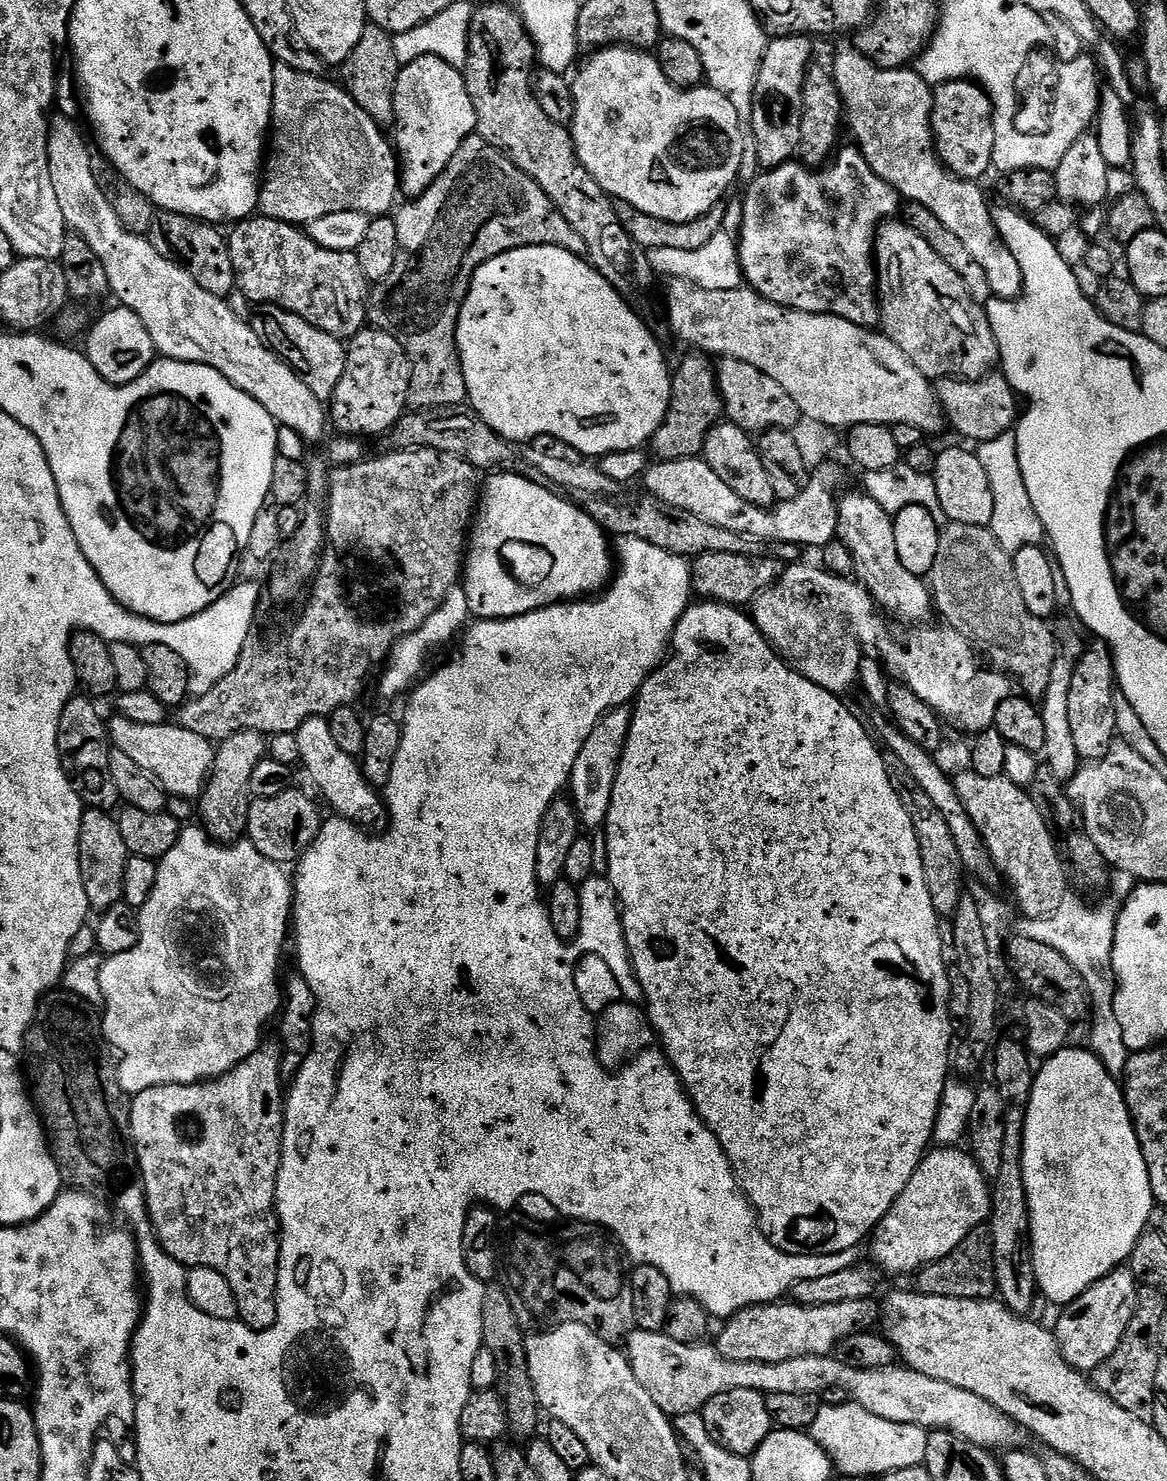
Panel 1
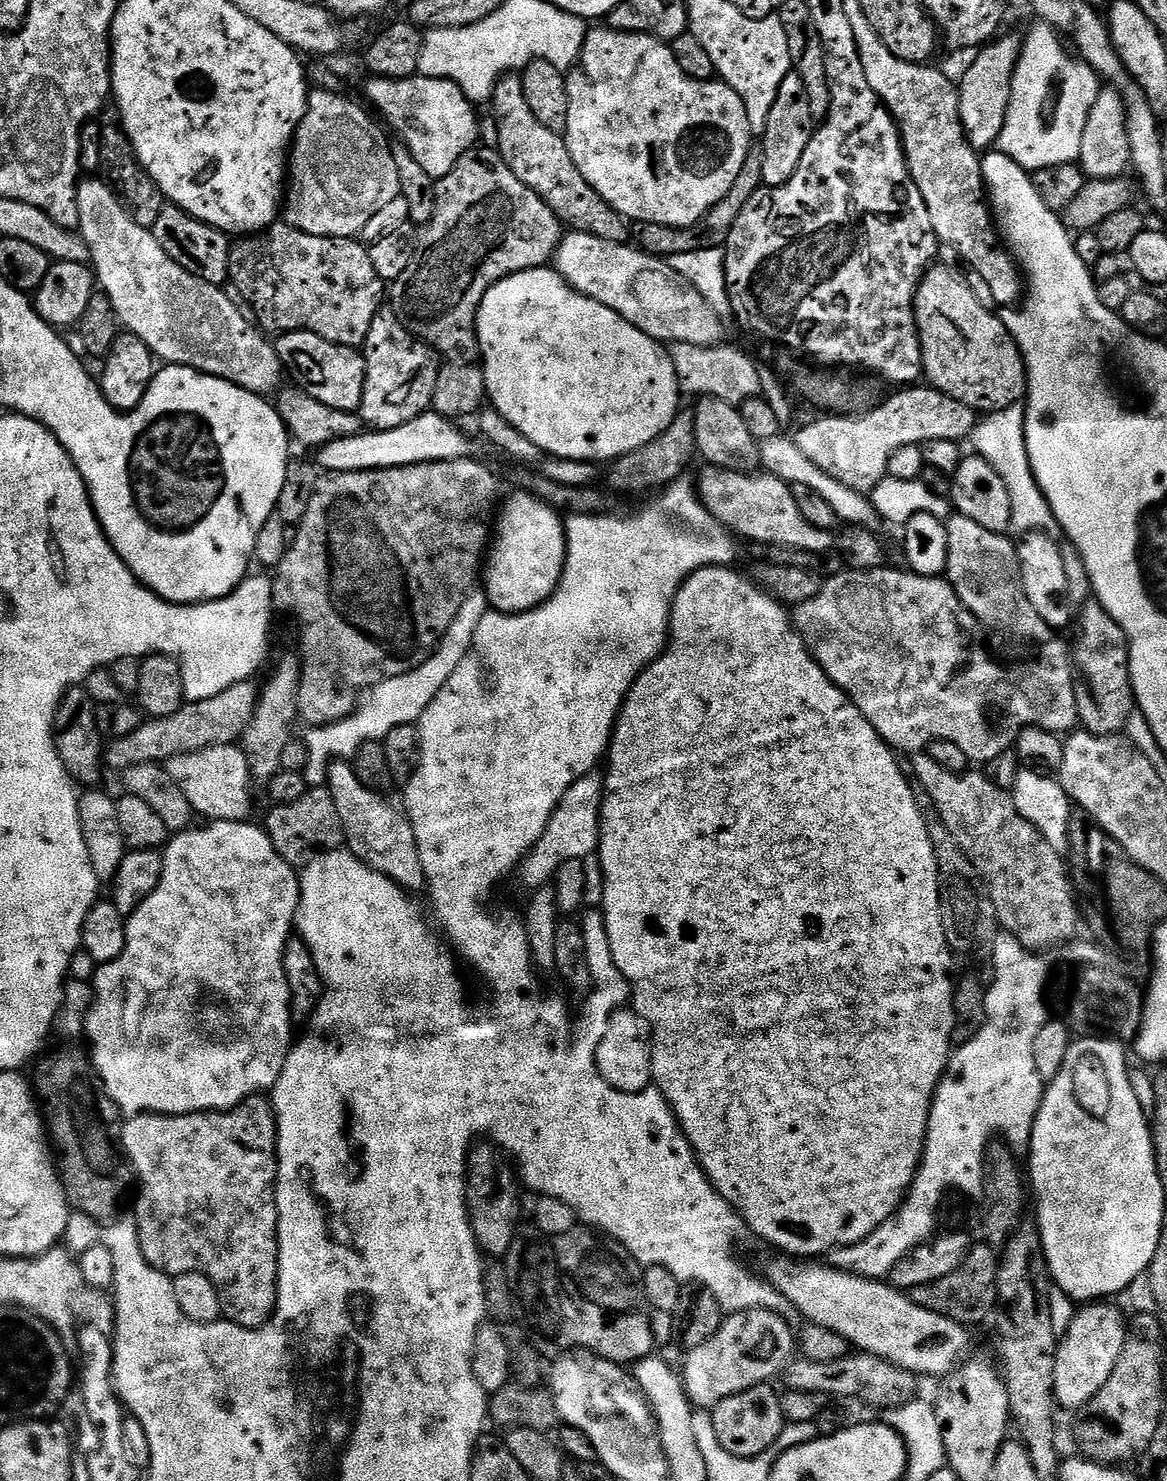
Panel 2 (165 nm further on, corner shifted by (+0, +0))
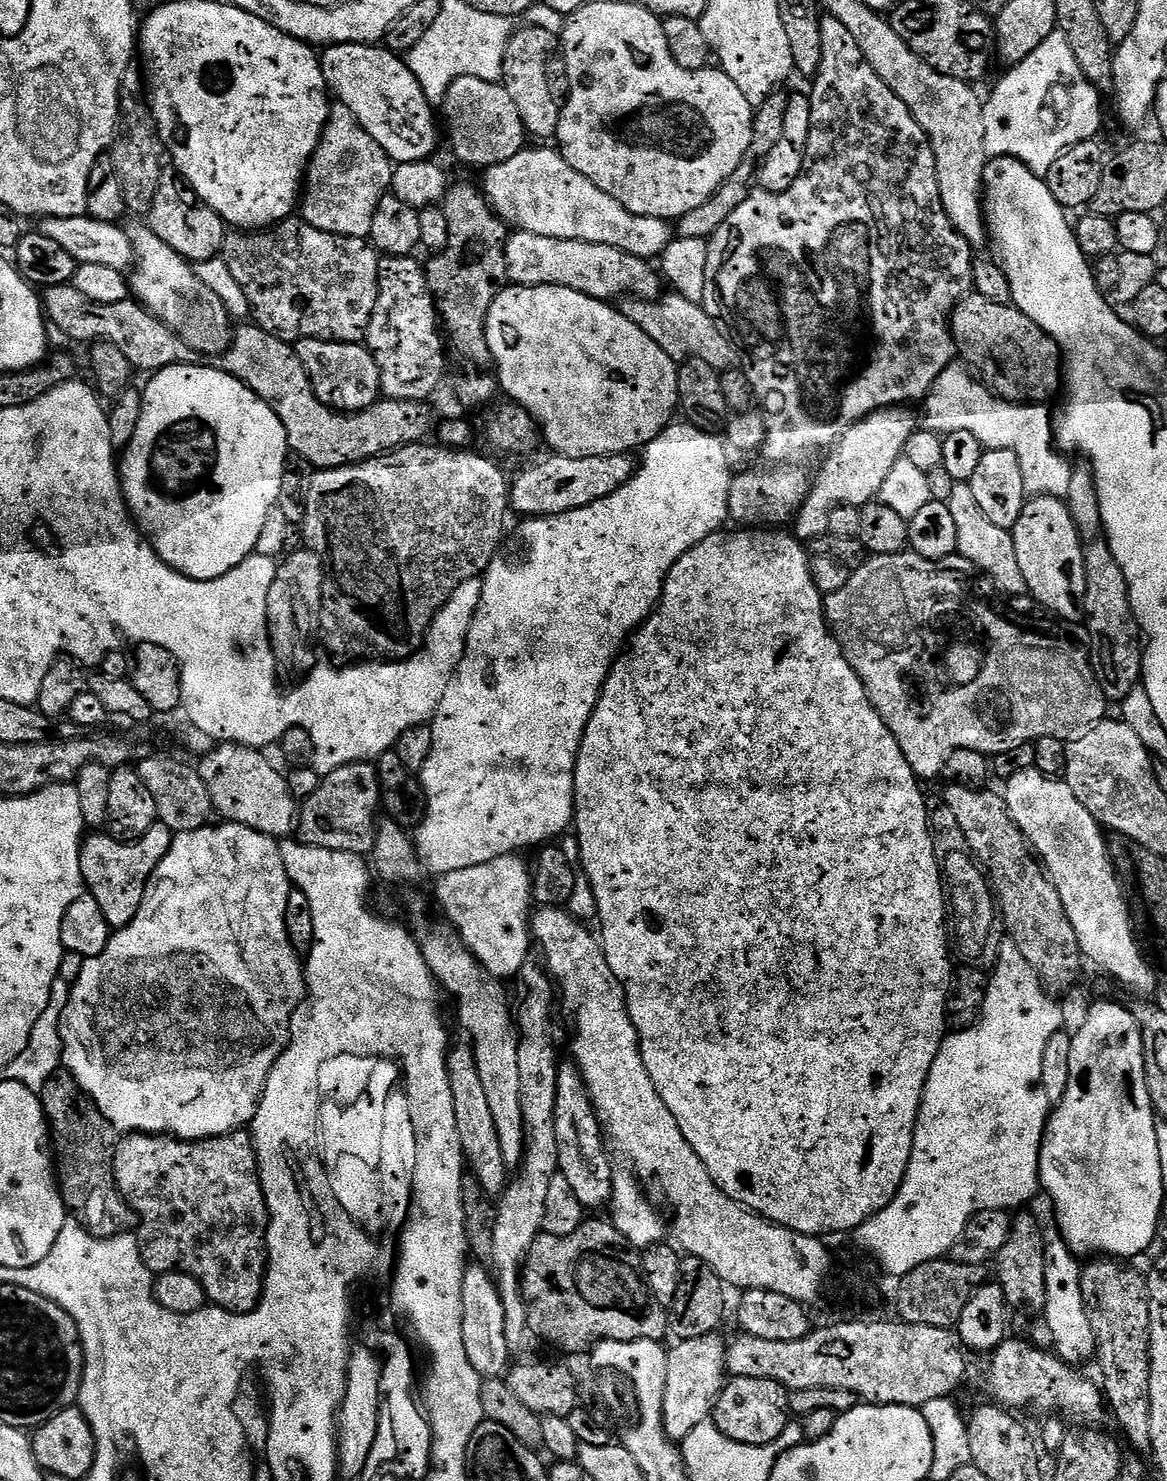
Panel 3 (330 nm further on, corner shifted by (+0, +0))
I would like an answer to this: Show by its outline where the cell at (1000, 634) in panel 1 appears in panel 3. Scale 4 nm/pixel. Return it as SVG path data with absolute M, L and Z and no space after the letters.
M971 483L957 484L950 494L947 503L950 514L954 518L954 527L958 529L957 553L965 556L976 568L981 568L996 583L1000 592L1008 596L1024 596L1028 591L1026 578L1022 578L1022 570L1018 566L1018 553L1014 550L1014 538L1011 531L997 526L986 518L986 514L978 507L974 499Z

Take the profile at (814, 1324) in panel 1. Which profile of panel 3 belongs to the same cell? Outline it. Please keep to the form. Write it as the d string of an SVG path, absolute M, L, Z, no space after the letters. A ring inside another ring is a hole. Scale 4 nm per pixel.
M713 1334L693 1340L681 1340L668 1348L666 1390L662 1398L662 1426L674 1442L682 1442L694 1426L709 1423L716 1399L726 1383L725 1337ZM674 1345L674 1346L673 1346Z

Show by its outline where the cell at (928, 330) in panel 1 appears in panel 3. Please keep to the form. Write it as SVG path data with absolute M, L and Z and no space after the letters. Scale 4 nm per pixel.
M973 291L971 294L964 296L956 304L956 309L950 317L952 326L952 340L956 344L956 351L959 359L974 373L977 380L984 387L990 389L994 395L999 396L1001 400L1008 400L1011 404L1035 404L1037 402L1047 401L1047 396L1051 394L1055 388L1059 389L1062 384L1062 372L1058 367L1058 349L1053 340L1042 330L1042 326L1038 326L1030 318L1026 318L1026 314L1022 314L1022 310L1018 310L1012 304L999 304L998 302L990 302L990 298L982 298L982 294Z

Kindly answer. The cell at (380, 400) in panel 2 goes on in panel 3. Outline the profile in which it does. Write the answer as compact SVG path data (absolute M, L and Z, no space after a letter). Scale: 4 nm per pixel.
M415 255L410 256L384 256L378 266L378 302L374 306L374 314L370 318L370 326L366 337L366 347L372 353L374 362L378 362L378 370L380 371L380 391L389 400L419 400L427 401L427 396L432 396L436 392L436 387L444 380L444 348L446 352L446 340L442 335L442 324L438 319L436 310L436 301L432 298L432 291L428 289L428 279L424 273L425 265L416 261Z

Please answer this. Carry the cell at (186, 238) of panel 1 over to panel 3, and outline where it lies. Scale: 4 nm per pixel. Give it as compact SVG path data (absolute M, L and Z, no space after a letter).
M171 166L165 167L158 194L154 194L152 208L146 213L146 223L154 234L158 234L158 238L162 238L162 242L166 242L166 246L170 246L170 250L189 262L215 260L224 251L224 219L200 201L198 194L194 194L183 176Z

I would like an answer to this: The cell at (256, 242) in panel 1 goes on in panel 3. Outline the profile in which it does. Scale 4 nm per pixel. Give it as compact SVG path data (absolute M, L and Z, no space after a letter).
M289 218L263 230L229 231L224 238L222 258L226 266L230 266L234 282L246 290L251 315L262 330L289 342L333 340L359 344L367 337L380 293L378 266L381 262L381 257L367 239L335 236L310 226L302 218Z

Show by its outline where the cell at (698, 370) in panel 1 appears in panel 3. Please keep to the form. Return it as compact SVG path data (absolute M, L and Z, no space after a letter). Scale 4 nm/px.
M626 452L590 458L570 458L555 454L549 457L549 460L518 473L516 480L514 476L511 481L508 503L511 511L515 515L517 512L520 518L557 516L582 506L590 506L590 502L598 502L624 486L638 467L637 457Z

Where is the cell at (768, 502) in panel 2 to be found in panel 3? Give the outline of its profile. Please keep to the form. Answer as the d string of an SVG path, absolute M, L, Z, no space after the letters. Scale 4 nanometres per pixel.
M904 406L880 408L862 418L854 426L850 426L840 439L827 449L824 465L820 473L815 473L810 484L808 497L804 505L794 517L794 535L797 540L807 542L820 540L828 536L830 526L830 510L834 504L849 504L855 508L875 501L882 490L882 482L886 482L886 474L904 455L904 447L910 434L917 431L918 420L908 413Z

